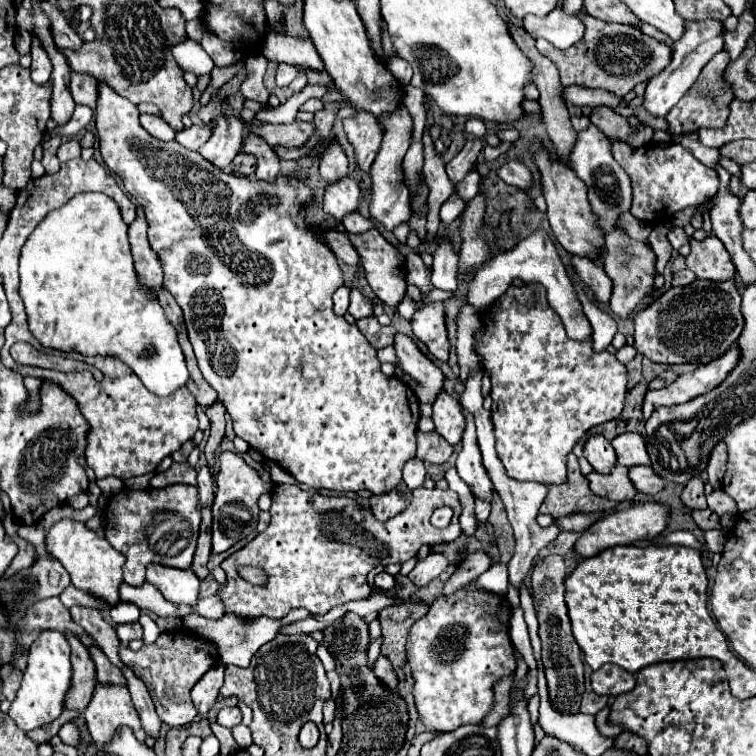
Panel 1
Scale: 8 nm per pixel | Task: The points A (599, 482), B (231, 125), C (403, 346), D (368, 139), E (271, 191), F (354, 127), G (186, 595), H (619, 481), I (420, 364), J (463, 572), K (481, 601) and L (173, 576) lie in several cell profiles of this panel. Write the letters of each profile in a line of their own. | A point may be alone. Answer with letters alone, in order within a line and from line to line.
A H
B
C I
D F
E
G L
J
K

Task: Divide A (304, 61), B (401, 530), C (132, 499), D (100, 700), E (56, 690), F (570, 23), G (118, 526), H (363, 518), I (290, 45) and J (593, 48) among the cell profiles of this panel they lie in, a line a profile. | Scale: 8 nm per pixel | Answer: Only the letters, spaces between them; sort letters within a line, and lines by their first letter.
A I
B H
C G
D
E
F
J

